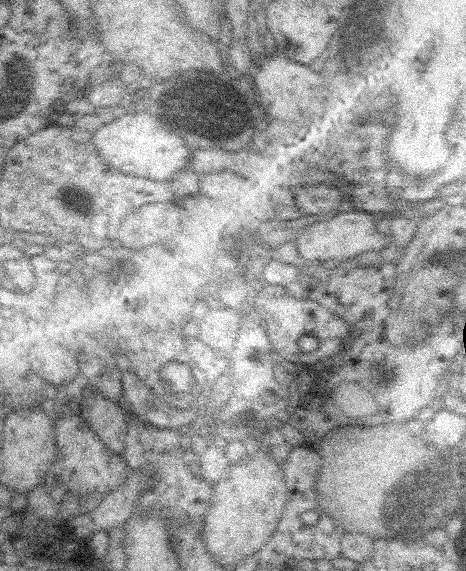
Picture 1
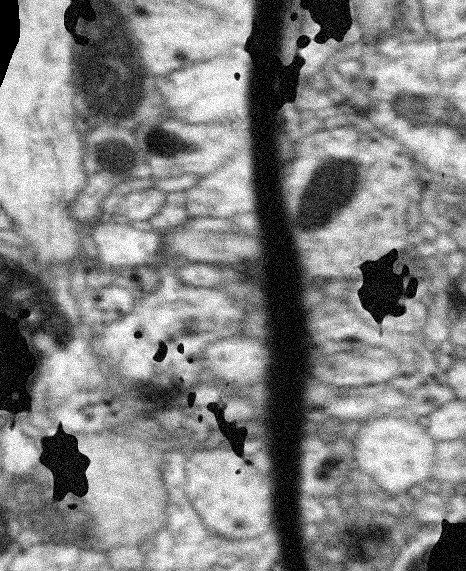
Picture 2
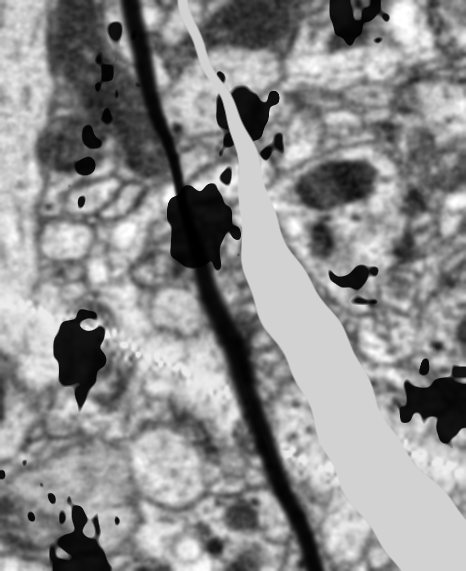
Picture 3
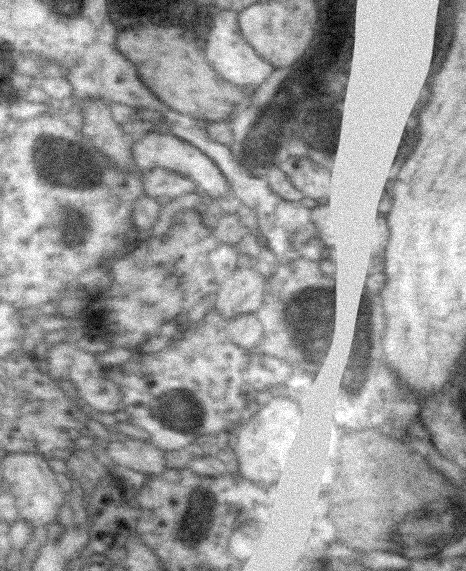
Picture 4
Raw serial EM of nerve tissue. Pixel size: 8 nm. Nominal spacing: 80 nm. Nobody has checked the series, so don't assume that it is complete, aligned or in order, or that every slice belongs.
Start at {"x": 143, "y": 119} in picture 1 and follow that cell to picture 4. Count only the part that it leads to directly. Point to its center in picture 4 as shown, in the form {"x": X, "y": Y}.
{"x": 169, "y": 153}

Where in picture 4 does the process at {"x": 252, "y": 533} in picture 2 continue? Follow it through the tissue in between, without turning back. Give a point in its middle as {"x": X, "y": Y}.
{"x": 266, "y": 449}

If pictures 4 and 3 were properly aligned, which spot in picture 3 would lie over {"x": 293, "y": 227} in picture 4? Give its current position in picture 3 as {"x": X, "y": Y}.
{"x": 113, "y": 244}

